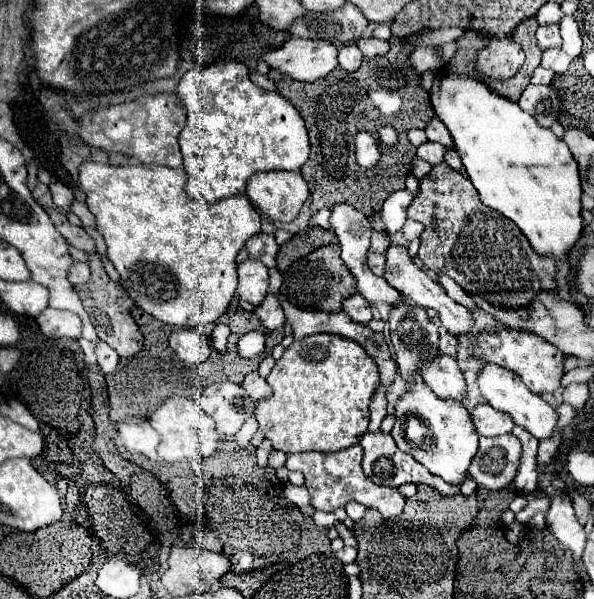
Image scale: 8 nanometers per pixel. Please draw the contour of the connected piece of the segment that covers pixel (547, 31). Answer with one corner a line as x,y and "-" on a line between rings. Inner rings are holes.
543,25
537,29
537,41
539,47
551,49
551,47
561,47
561,35
559,35
559,25

